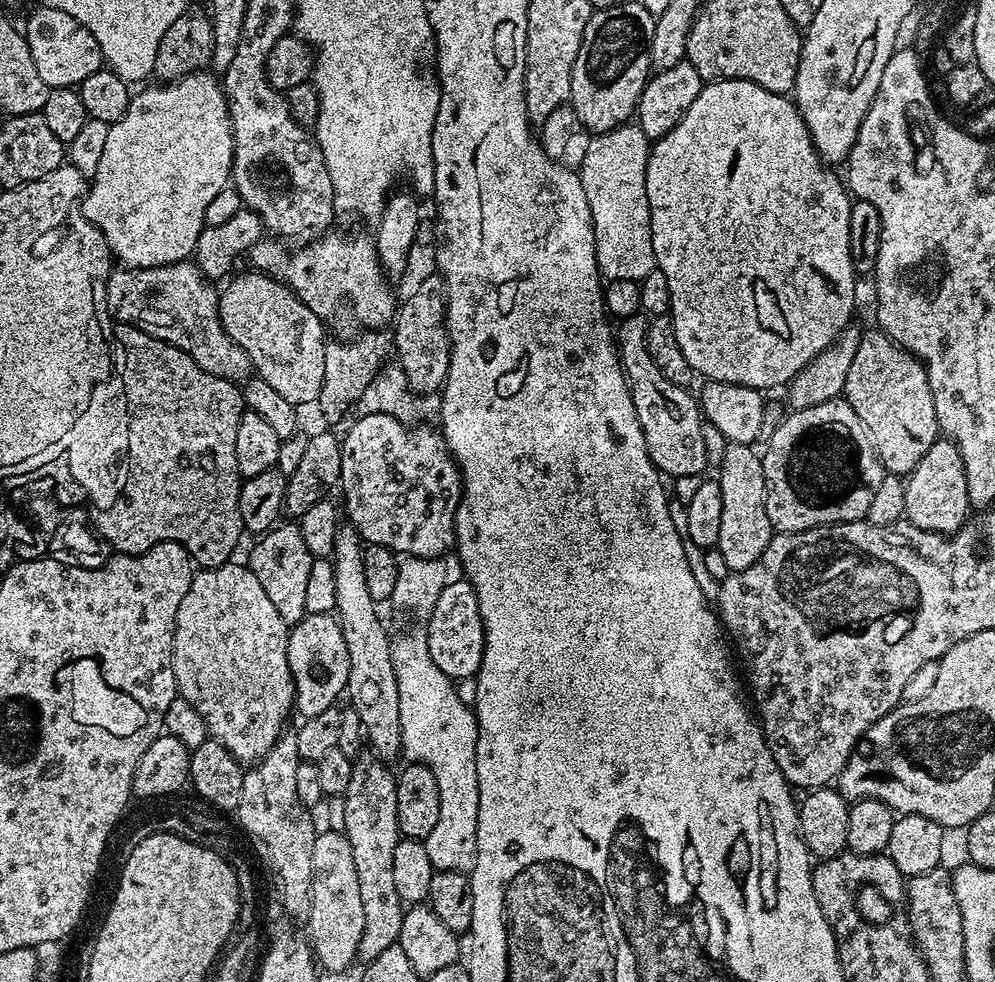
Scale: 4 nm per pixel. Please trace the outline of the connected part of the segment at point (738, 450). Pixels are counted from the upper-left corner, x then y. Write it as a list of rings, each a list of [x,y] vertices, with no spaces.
[[[729,443],[725,450],[725,460],[718,467],[718,479],[722,490],[722,530],[718,530],[716,547],[719,548],[722,558],[726,558],[726,566],[729,567],[730,572],[741,572],[754,566],[754,562],[762,558],[762,550],[766,550],[774,535],[770,518],[766,518],[764,462],[758,452],[755,452],[756,450],[751,444]]]

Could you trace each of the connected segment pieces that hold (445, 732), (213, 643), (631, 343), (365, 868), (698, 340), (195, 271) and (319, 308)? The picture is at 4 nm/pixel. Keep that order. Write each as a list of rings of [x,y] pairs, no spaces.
[[[404,558],[400,560],[398,582],[394,586],[390,604],[398,611],[404,612],[404,625],[397,632],[389,635],[390,654],[394,674],[398,678],[398,714],[402,722],[402,756],[413,764],[425,764],[438,778],[438,822],[434,830],[423,840],[426,854],[430,854],[430,862],[436,872],[463,872],[471,874],[476,865],[478,846],[476,831],[478,830],[478,766],[476,765],[476,747],[478,746],[478,726],[476,713],[469,705],[458,698],[456,686],[452,679],[430,658],[428,649],[428,619],[434,610],[434,602],[438,602],[438,594],[448,585],[447,559],[422,560]]]
[[[236,563],[206,568],[193,575],[190,590],[182,598],[182,606],[178,606],[172,665],[179,695],[202,714],[209,737],[226,746],[241,765],[251,766],[265,756],[285,731],[284,715],[293,711],[296,691],[288,665],[289,625],[278,618],[278,610],[274,610],[252,569]]]
[[[637,314],[619,321],[615,329],[616,347],[620,353],[620,365],[628,378],[628,388],[634,398],[634,410],[646,438],[646,450],[656,469],[665,477],[698,475],[709,467],[706,447],[702,438],[702,413],[695,395],[688,388],[680,388],[650,358],[648,349],[649,321]]]
[[[361,755],[352,765],[350,786],[342,797],[342,831],[354,853],[354,866],[358,866],[358,891],[362,894],[362,910],[366,912],[362,942],[358,942],[358,957],[364,962],[378,958],[386,946],[399,941],[406,911],[394,886],[394,846],[402,837],[396,805],[397,773],[388,768],[391,767],[375,755]]]
[[[713,80],[705,83],[698,98],[694,98],[694,102],[690,104],[690,110],[686,110],[686,114],[678,122],[678,126],[674,126],[674,130],[670,130],[662,139],[651,145],[646,168],[646,198],[650,206],[650,238],[654,242],[656,267],[662,274],[666,274],[666,282],[670,285],[670,298],[672,299],[670,315],[674,326],[674,338],[678,338],[678,346],[682,346],[682,354],[686,354],[686,362],[690,362],[693,373],[700,375],[701,372],[705,381],[717,380],[723,384],[750,386],[761,390],[776,388],[779,384],[781,386],[787,385],[804,367],[811,363],[813,358],[822,354],[840,337],[840,333],[853,323],[852,311],[856,308],[856,279],[858,279],[850,250],[850,210],[852,209],[853,197],[846,191],[845,181],[841,177],[839,180],[832,172],[835,171],[825,164],[816,153],[816,147],[810,138],[806,122],[795,103],[787,95],[779,96],[749,80]]]
[[[179,260],[176,264],[163,264],[153,268],[117,267],[108,273],[106,298],[109,313],[119,323],[132,324],[138,330],[190,354],[190,358],[194,358],[194,362],[199,368],[205,363],[212,364],[212,360],[216,360],[216,356],[222,356],[221,352],[216,352],[216,344],[212,344],[212,336],[216,336],[216,332],[224,332],[218,314],[220,298],[213,281],[202,275],[195,263]]]
[[[336,231],[325,232],[311,244],[296,250],[296,253],[287,252],[284,249],[287,247],[275,239],[261,239],[250,249],[251,267],[291,288],[301,302],[314,310],[316,316],[330,322],[331,331],[333,328],[341,332],[344,338],[355,337],[361,330],[387,329],[396,315],[398,296],[396,300],[388,285],[389,277],[380,267],[375,239],[369,233],[367,236],[364,232],[352,232],[349,236],[343,236]]]

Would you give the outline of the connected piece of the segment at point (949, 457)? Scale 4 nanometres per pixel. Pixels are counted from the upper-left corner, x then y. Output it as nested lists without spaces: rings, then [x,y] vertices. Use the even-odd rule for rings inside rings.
[[[938,438],[930,450],[926,450],[926,458],[918,462],[911,476],[904,485],[906,490],[906,506],[904,514],[907,523],[918,526],[922,530],[951,534],[965,527],[964,520],[970,513],[970,501],[966,490],[966,470],[960,457],[958,446],[947,438]]]

